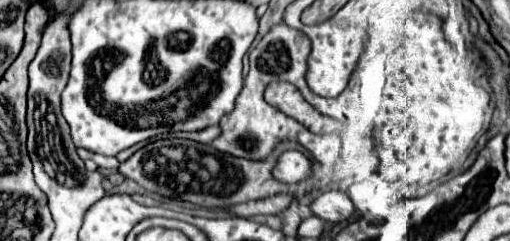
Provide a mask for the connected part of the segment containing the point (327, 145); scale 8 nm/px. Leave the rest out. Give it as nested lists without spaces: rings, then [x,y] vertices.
[[[286,24],[272,26],[272,30],[270,30],[270,32],[260,40],[260,44],[250,52],[250,72],[248,72],[248,76],[244,78],[244,88],[242,88],[242,92],[240,92],[238,98],[236,98],[236,108],[234,108],[230,114],[226,114],[226,118],[222,118],[222,122],[220,122],[222,134],[212,142],[212,146],[214,146],[216,150],[222,150],[222,152],[226,152],[226,154],[234,154],[234,156],[238,156],[238,158],[262,160],[262,158],[266,158],[266,156],[270,154],[270,150],[272,150],[278,142],[282,142],[282,140],[294,140],[294,138],[300,138],[300,134],[302,134],[302,136],[308,134],[308,148],[306,148],[306,150],[312,154],[312,158],[314,158],[316,162],[320,162],[320,164],[334,164],[334,160],[336,160],[336,156],[338,156],[338,152],[340,152],[340,138],[338,138],[338,136],[316,136],[316,134],[308,132],[298,120],[286,116],[284,112],[280,112],[278,108],[270,106],[270,104],[264,100],[264,90],[266,90],[266,86],[268,86],[272,80],[286,80],[286,82],[296,84],[298,90],[302,92],[302,96],[306,98],[306,102],[310,102],[310,104],[312,104],[314,108],[318,108],[322,114],[338,116],[338,118],[342,120],[340,110],[350,108],[348,92],[340,94],[338,98],[330,98],[330,100],[328,100],[328,98],[322,98],[322,96],[314,94],[314,92],[310,90],[308,82],[306,82],[306,70],[308,70],[310,48],[312,48],[312,46],[310,46],[310,40],[308,40],[306,34],[302,34],[300,30],[294,30],[294,28],[286,26]]]

